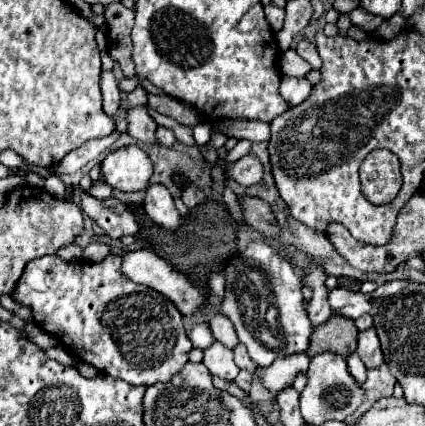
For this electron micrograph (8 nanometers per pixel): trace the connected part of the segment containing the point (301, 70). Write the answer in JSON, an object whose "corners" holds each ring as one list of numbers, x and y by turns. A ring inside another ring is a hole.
{"corners":[[289,49,281,55,281,73,293,75,293,77,305,77,309,71,311,71,311,65,295,49]]}

